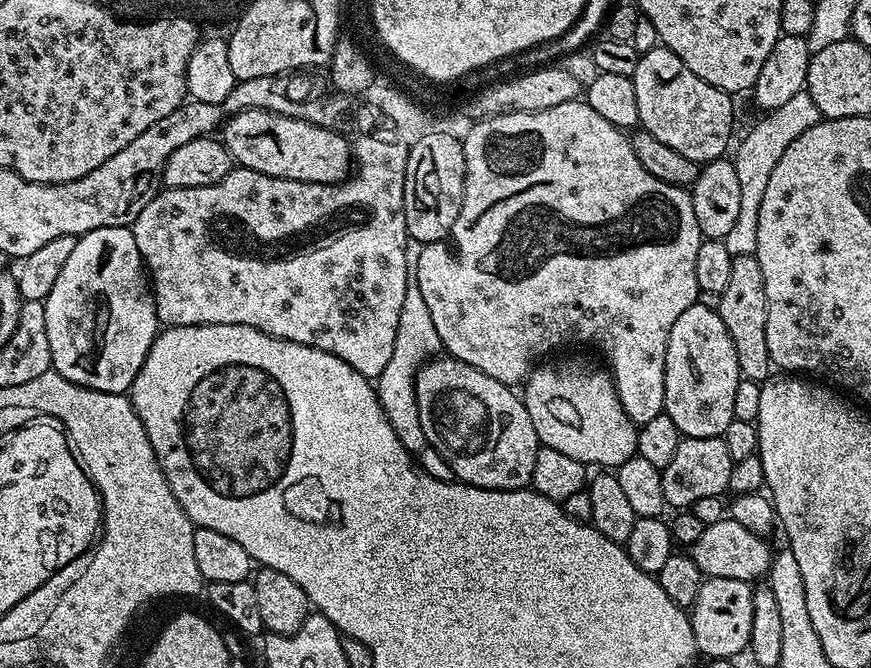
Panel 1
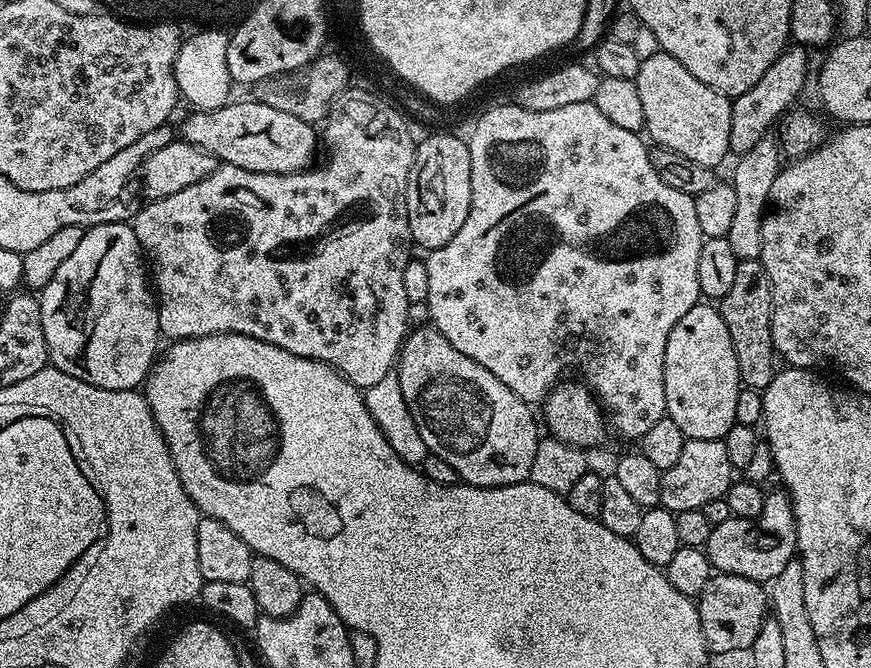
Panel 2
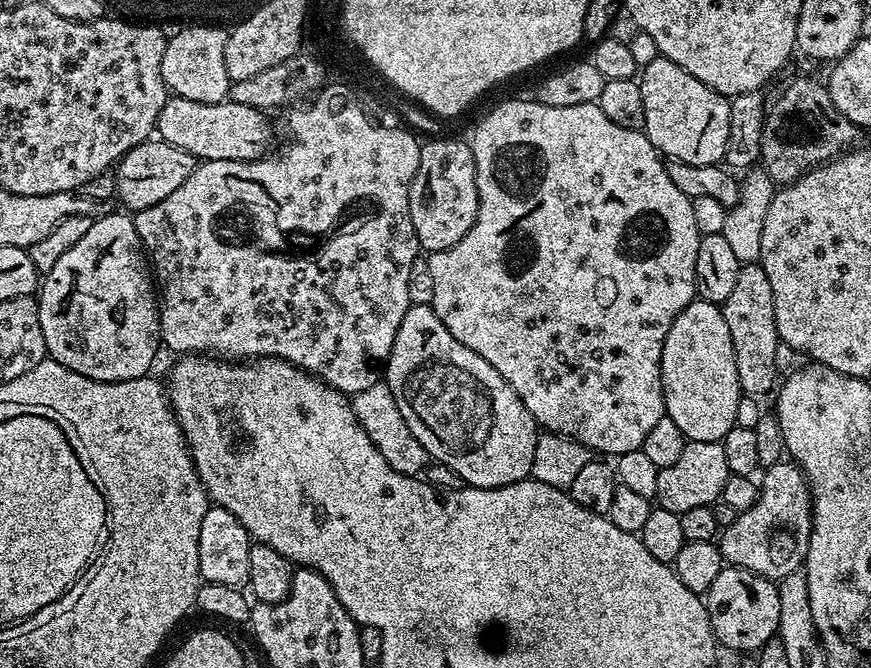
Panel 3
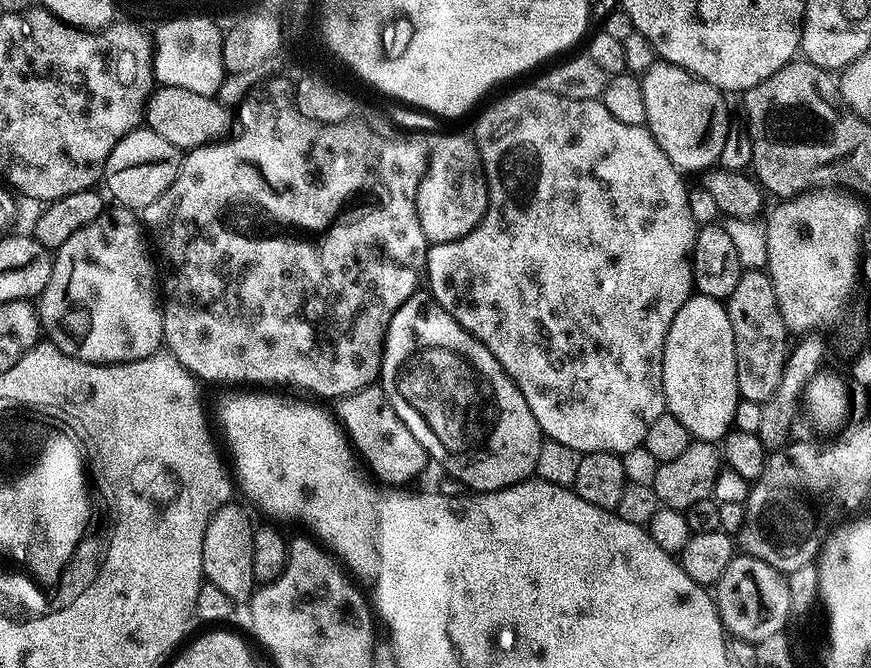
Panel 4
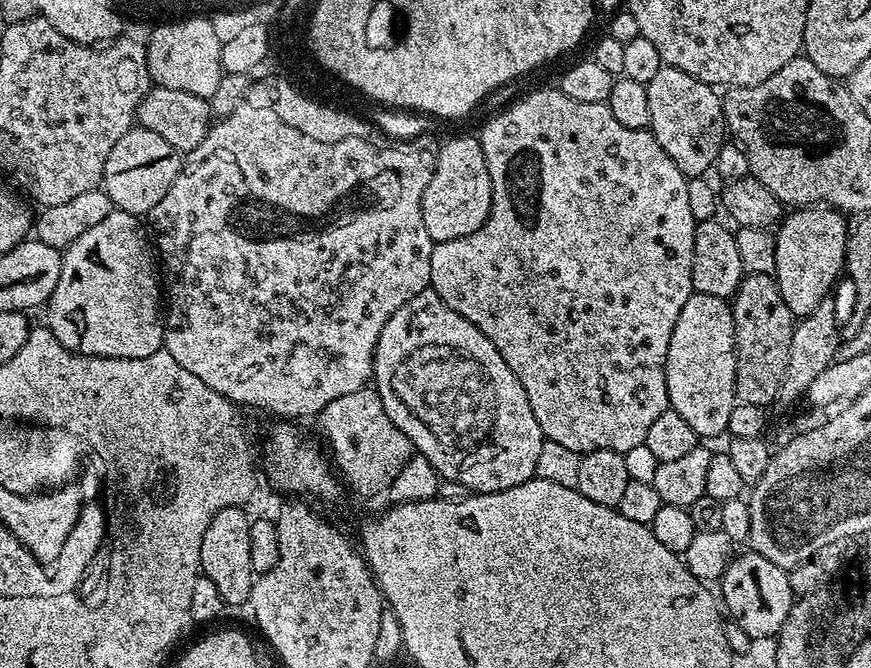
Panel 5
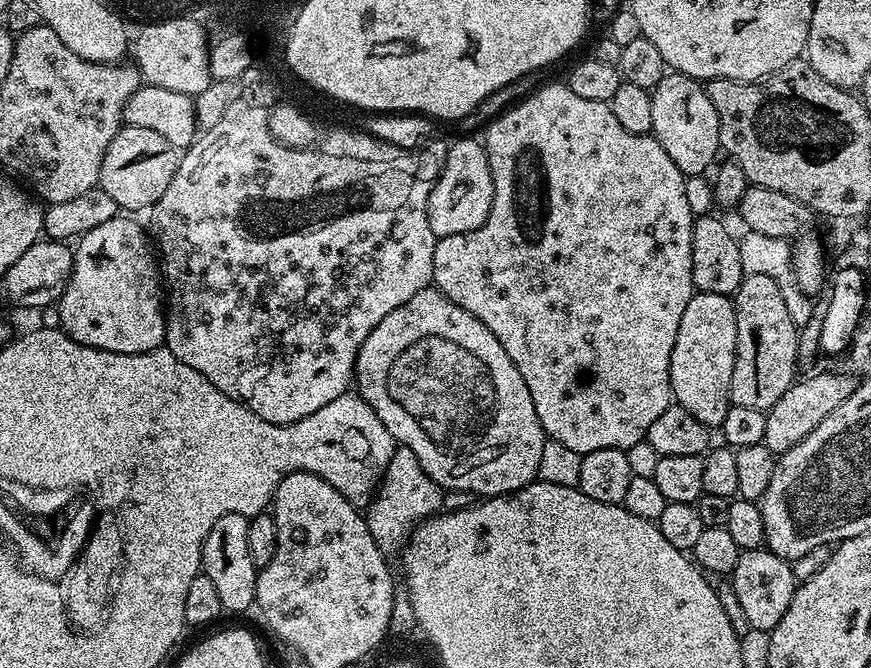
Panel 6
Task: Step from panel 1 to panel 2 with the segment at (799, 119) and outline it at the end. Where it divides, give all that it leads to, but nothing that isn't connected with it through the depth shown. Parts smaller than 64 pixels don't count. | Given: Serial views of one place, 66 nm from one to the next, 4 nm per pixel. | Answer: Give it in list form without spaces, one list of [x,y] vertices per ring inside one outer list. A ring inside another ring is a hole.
[[[765,138],[739,157],[736,169],[732,172],[730,183],[734,190],[738,206],[734,210],[734,219],[730,222],[728,241],[730,250],[734,250],[737,260],[751,260],[759,257],[762,250],[762,222],[764,209],[768,207],[770,186],[782,167],[782,149],[775,139]]]

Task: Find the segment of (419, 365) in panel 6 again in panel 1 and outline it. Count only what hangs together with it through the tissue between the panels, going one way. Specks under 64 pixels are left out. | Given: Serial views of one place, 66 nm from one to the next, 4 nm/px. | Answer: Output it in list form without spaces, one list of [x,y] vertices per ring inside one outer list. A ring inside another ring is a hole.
[[[447,354],[429,359],[420,368],[416,376],[416,401],[418,418],[422,418],[422,430],[426,430],[428,447],[438,450],[438,454],[450,462],[450,470],[454,470],[459,483],[490,490],[514,490],[531,485],[534,458],[538,458],[542,445],[523,399],[512,392],[515,391],[509,385]]]

